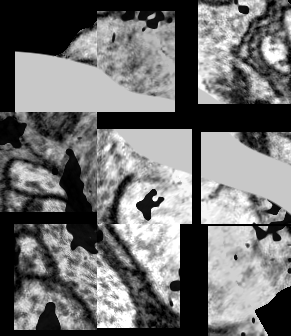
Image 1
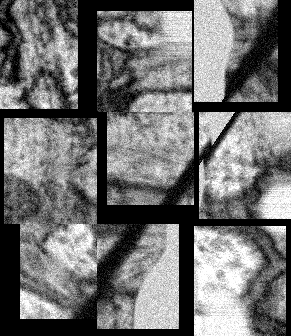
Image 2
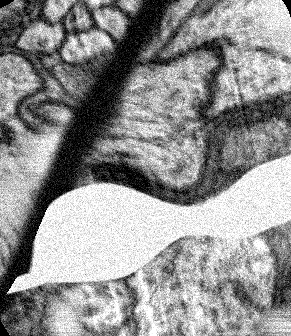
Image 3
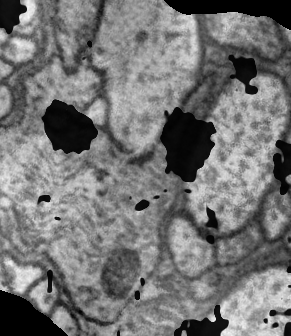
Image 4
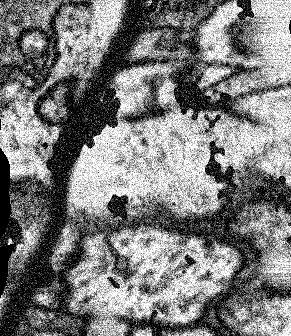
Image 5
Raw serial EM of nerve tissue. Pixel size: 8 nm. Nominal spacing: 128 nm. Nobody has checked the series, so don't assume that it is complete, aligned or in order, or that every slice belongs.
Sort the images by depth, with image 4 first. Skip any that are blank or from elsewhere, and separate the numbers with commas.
4, 1, 2, 5, 3

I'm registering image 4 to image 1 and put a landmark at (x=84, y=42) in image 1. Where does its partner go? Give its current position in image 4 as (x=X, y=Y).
(x=88, y=318)

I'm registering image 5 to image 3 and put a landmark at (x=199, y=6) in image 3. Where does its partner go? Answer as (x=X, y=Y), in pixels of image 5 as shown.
(x=244, y=93)

